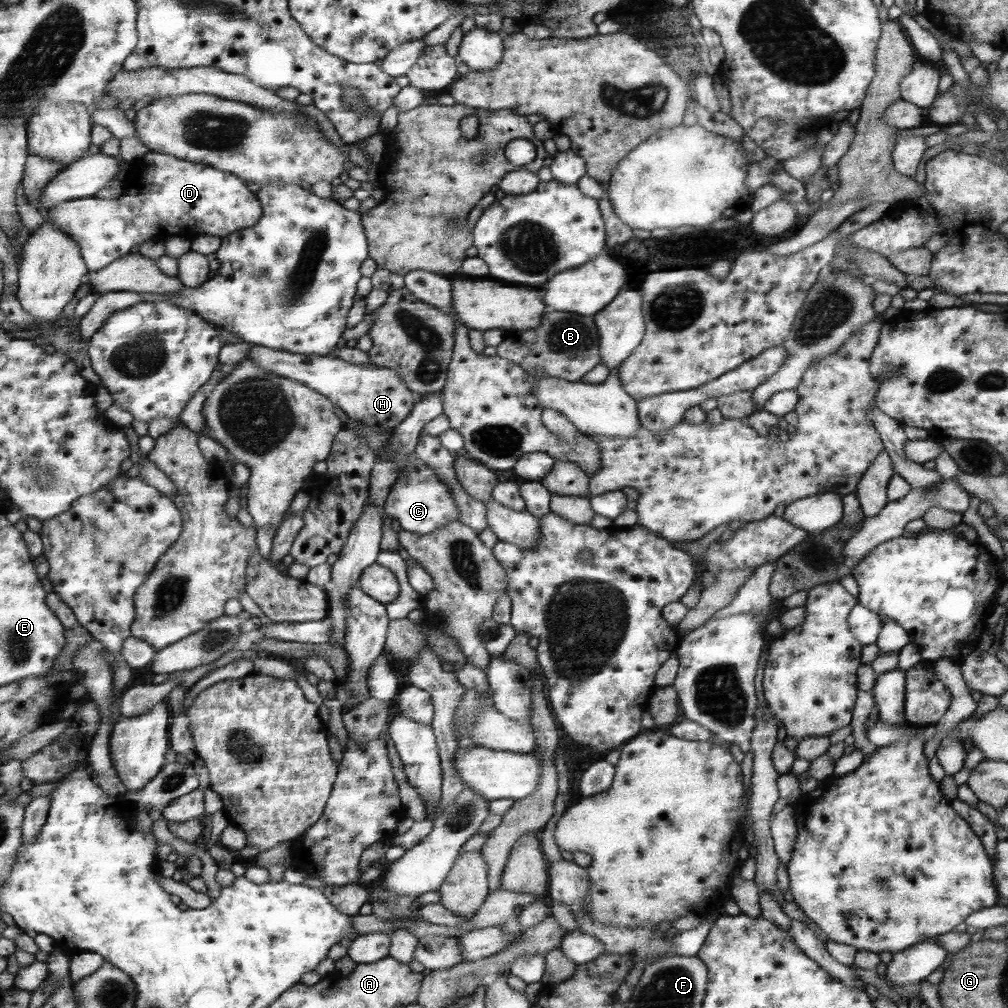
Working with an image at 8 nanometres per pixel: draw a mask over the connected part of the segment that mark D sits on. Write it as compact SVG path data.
M148 150L147 154L134 162L134 171L127 181L126 195L121 198L78 198L60 202L45 212L50 222L79 243L90 272L109 267L114 260L129 253L133 246L151 237L163 241L171 235L179 235L189 240L202 234L221 238L257 224L262 216L262 205L257 194L249 191L238 175L215 170L214 167L203 163L187 162L186 159L175 158L174 155Z

